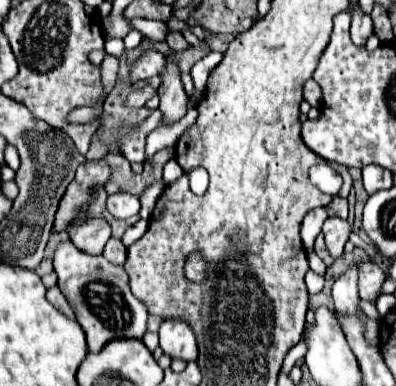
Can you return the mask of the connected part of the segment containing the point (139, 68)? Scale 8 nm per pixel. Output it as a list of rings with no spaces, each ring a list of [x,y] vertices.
[[[149,51],[145,53],[131,69],[131,79],[139,81],[139,79],[151,79],[155,75],[161,75],[167,67],[167,61],[161,53],[157,51]]]

